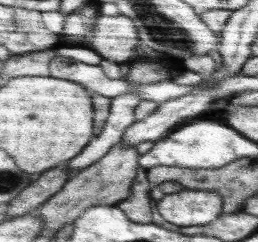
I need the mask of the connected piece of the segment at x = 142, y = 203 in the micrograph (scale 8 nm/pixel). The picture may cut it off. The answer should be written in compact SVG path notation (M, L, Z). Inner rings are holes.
M139 167L137 178L132 187L132 194L129 195L129 199L117 204L128 215L129 220L137 221L141 224L151 223L152 199L149 196L150 186L147 171Z

